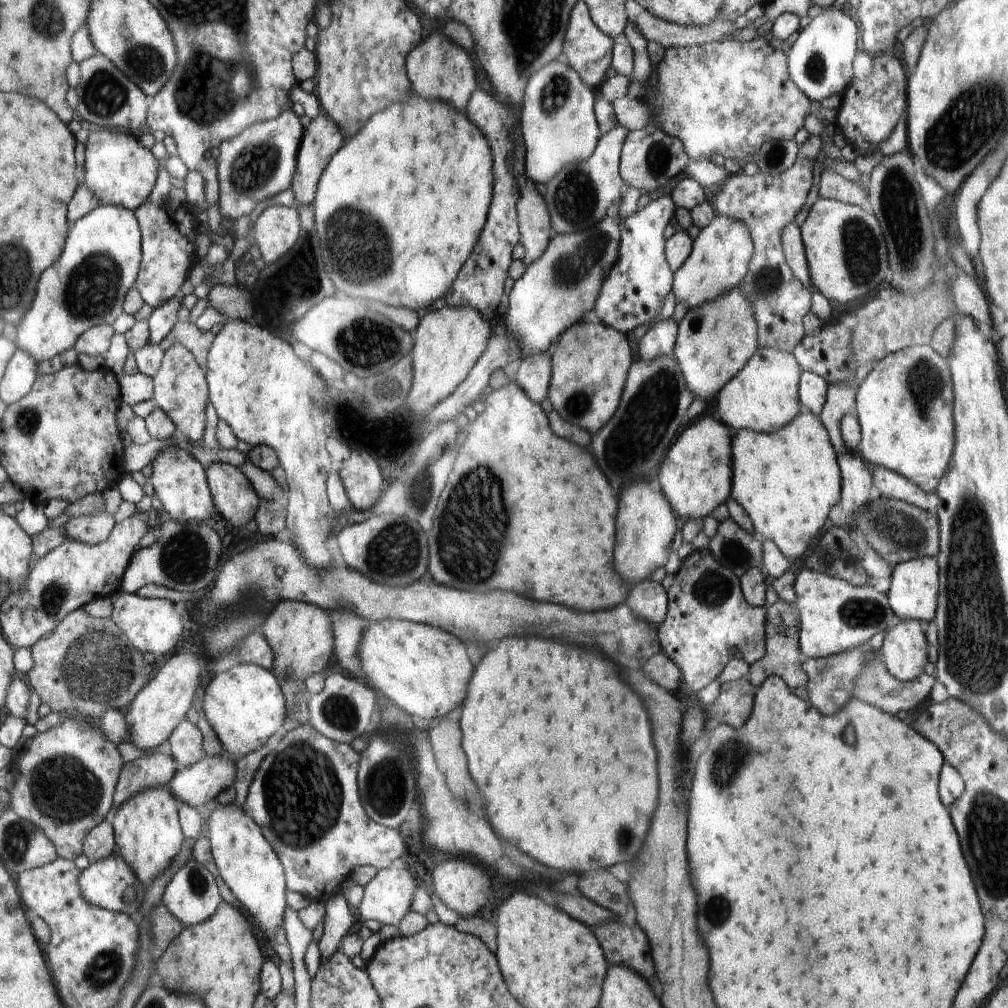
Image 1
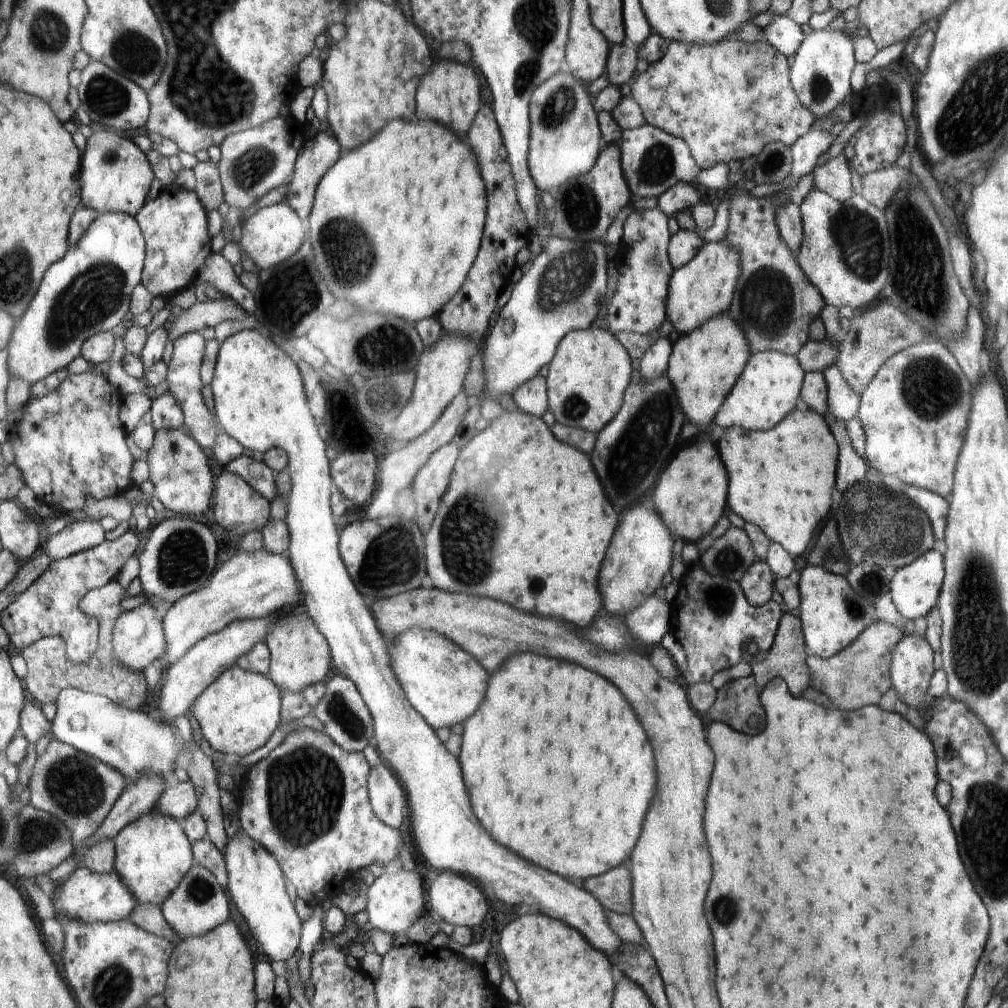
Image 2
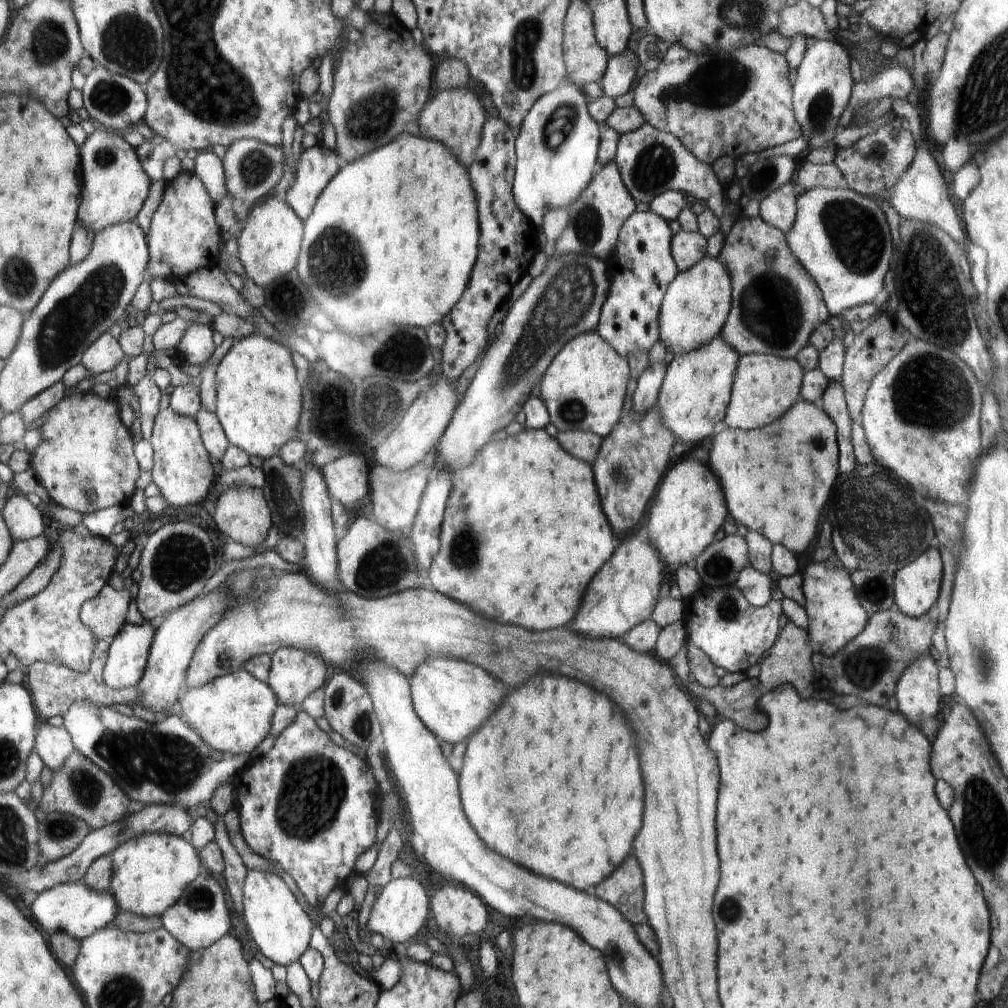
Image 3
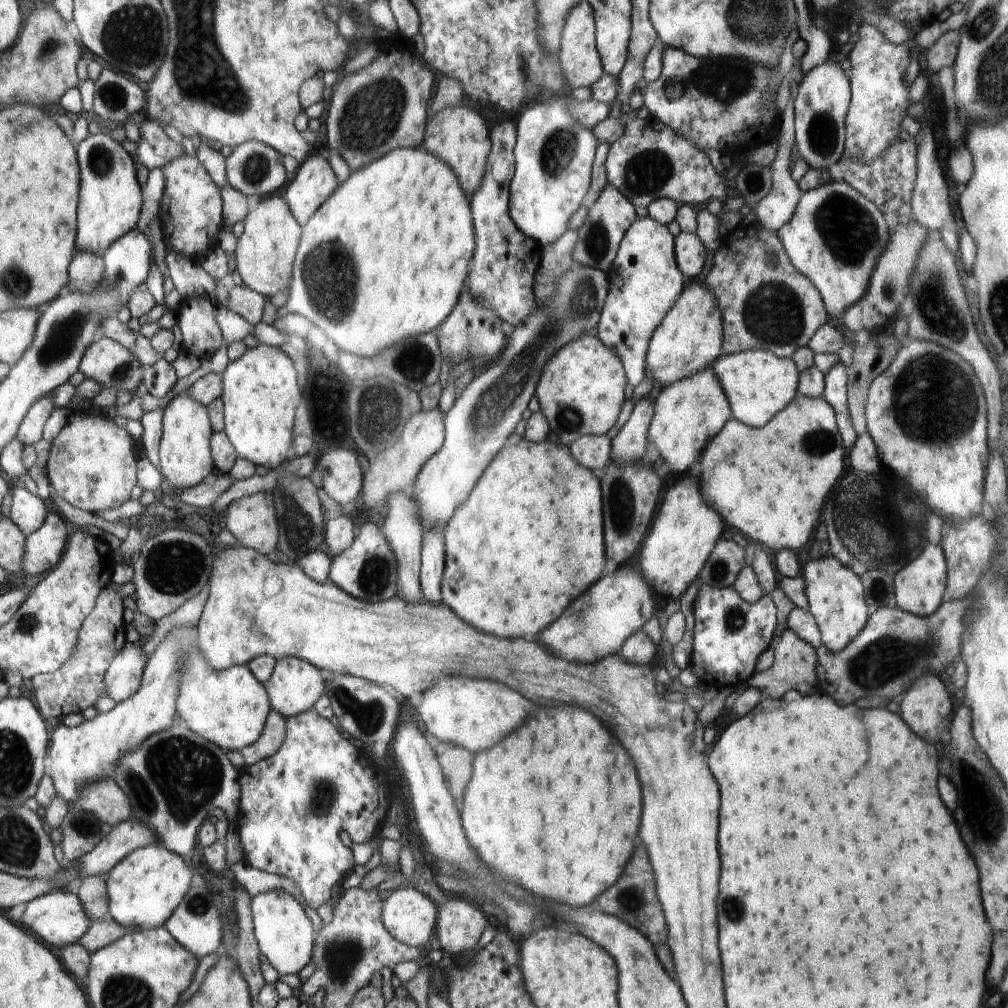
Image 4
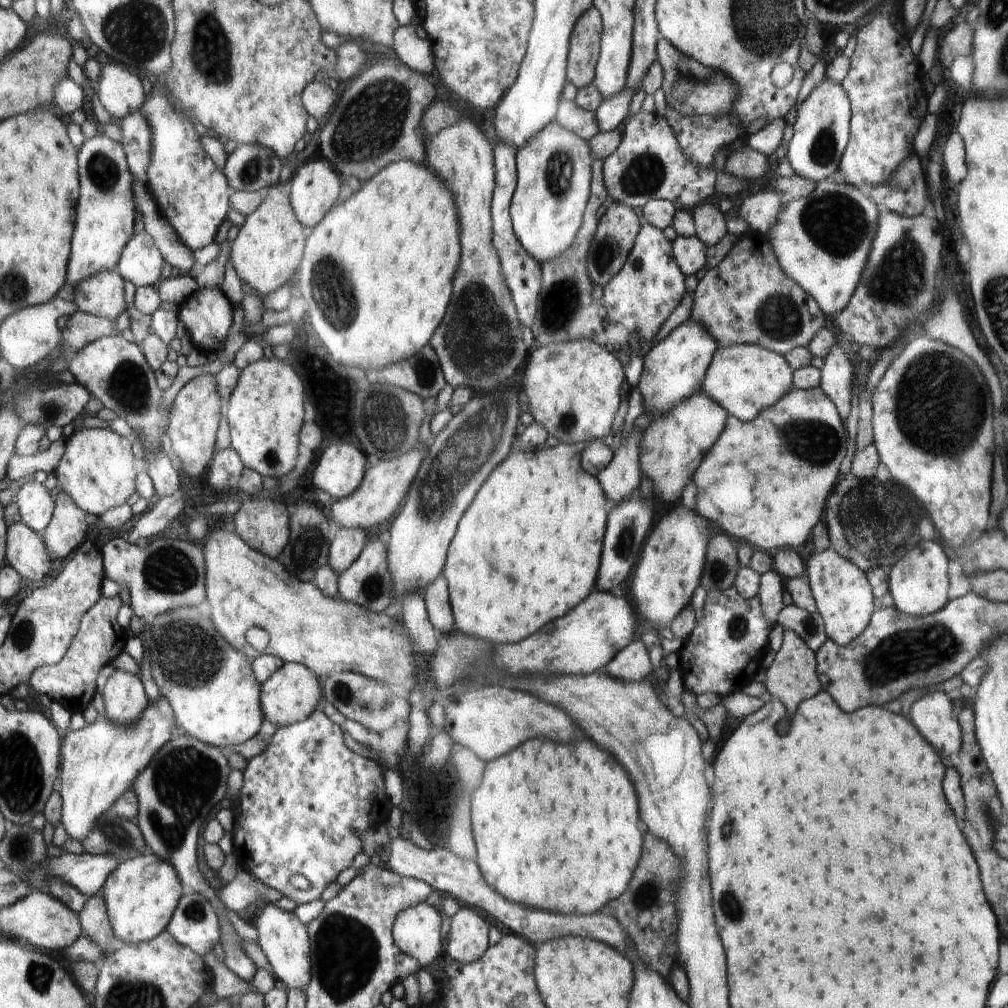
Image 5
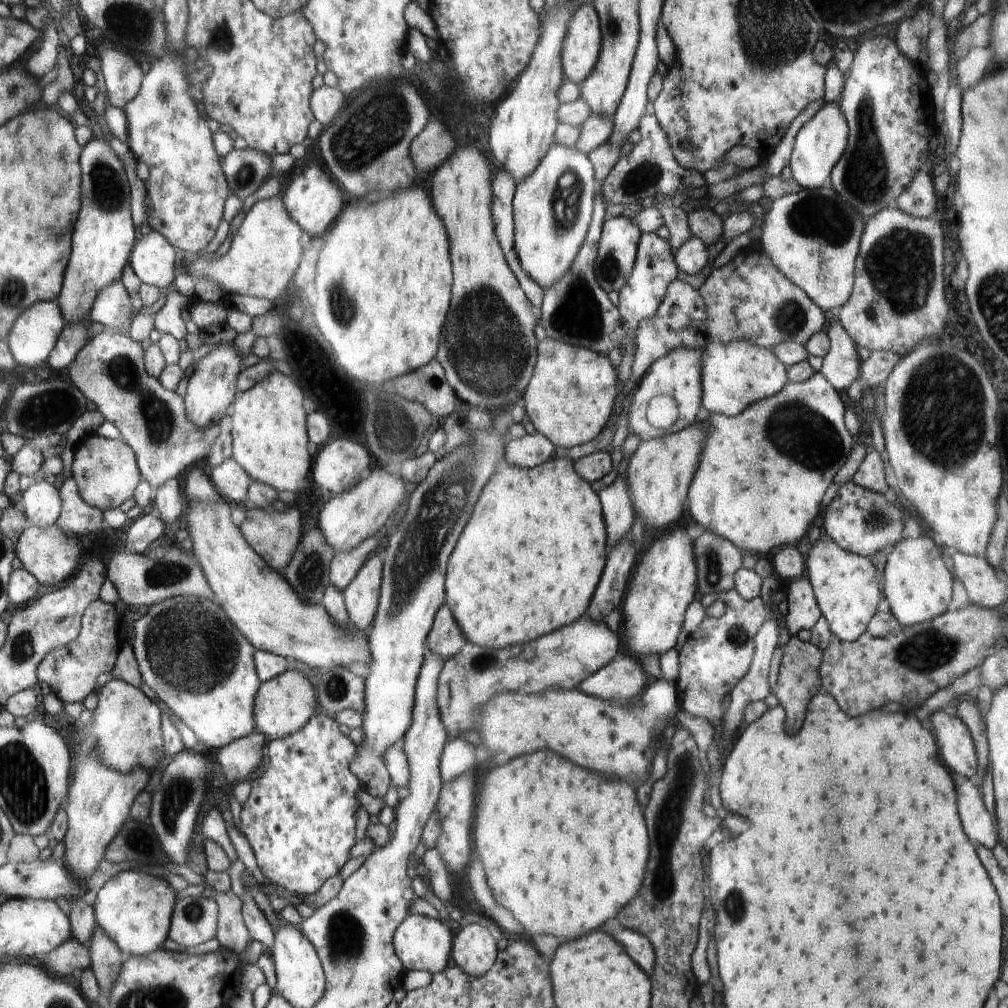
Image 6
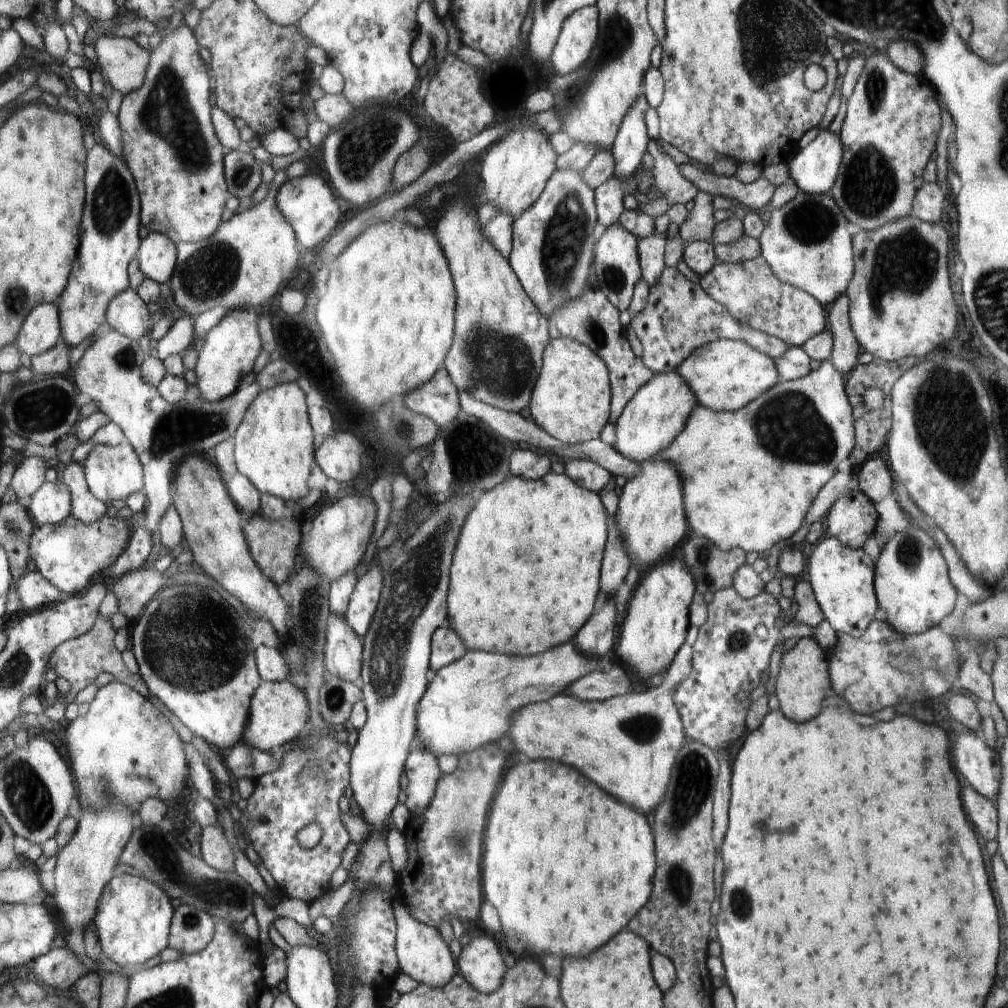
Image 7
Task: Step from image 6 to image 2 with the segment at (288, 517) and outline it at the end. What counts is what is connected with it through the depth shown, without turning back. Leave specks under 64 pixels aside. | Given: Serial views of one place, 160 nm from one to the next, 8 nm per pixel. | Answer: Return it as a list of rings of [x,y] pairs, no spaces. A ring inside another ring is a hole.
[[[226,469],[217,480],[217,494],[214,499],[214,510],[217,528],[232,530],[238,538],[252,532],[262,531],[270,522],[270,502],[265,499],[241,476],[228,472]]]

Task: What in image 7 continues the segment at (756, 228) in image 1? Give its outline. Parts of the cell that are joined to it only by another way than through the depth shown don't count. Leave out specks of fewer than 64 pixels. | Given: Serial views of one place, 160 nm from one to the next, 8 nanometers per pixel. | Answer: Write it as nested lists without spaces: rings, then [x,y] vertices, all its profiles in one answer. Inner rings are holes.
[[[761,255],[741,263],[718,262],[712,271],[699,276],[699,283],[742,324],[778,337],[790,347],[801,347],[826,328],[824,308],[810,293],[782,281]]]

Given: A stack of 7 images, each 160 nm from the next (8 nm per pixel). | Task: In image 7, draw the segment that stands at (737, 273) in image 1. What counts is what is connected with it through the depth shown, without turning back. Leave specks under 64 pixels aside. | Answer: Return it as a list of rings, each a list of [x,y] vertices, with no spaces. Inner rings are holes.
[[[675,370],[672,373],[656,373],[653,379],[633,394],[615,422],[613,447],[627,459],[650,461],[676,442],[696,406],[693,389]]]

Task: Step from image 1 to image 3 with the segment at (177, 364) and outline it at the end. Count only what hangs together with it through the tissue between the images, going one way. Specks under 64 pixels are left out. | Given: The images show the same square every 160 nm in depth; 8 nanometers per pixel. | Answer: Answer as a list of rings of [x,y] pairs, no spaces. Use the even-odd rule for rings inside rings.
[[[189,321],[176,350],[179,362],[192,365],[205,363],[214,354],[210,326],[198,321]],[[203,407],[197,412],[194,418],[199,424],[202,432],[204,445],[210,451],[210,456],[214,460],[222,460],[229,446],[229,439],[225,435],[225,429],[222,428],[218,417],[207,411]]]

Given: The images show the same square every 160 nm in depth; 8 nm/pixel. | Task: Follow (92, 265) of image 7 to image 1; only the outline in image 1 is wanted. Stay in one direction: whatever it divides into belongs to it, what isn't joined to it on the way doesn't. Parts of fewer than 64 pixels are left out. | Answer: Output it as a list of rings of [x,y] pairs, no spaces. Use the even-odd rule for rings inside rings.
[[[94,130],[85,142],[84,184],[97,196],[100,205],[118,205],[133,212],[146,203],[154,188],[158,174],[158,162],[134,136],[122,134],[122,130]]]

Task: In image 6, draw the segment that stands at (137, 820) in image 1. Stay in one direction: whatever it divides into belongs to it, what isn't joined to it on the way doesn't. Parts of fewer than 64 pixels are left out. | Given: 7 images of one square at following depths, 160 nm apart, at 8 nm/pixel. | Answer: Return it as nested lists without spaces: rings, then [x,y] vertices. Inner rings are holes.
[[[131,870],[112,876],[100,888],[93,906],[96,922],[118,945],[125,958],[149,955],[164,944],[176,904],[176,894],[166,883],[163,878]]]

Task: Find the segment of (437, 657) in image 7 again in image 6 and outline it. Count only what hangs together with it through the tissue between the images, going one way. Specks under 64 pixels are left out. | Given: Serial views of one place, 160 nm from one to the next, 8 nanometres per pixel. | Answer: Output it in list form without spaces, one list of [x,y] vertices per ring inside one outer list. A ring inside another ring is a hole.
[[[444,604],[437,612],[433,630],[428,636],[428,653],[441,657],[445,663],[466,644],[466,638],[454,620],[452,611]]]

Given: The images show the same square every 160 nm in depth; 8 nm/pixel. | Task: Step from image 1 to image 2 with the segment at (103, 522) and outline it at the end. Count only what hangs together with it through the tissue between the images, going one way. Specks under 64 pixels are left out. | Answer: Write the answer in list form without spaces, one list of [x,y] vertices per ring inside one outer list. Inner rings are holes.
[[[83,520],[70,523],[64,530],[53,533],[45,551],[54,561],[68,558],[104,542],[104,529],[98,521]]]

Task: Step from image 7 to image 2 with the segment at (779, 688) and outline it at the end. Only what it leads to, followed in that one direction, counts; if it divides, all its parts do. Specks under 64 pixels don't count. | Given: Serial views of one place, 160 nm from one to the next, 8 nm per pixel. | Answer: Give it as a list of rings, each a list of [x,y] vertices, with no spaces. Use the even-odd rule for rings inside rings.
[[[783,612],[780,626],[777,628],[776,640],[769,651],[769,655],[758,664],[751,662],[752,672],[758,688],[761,690],[766,687],[772,680],[778,678],[785,680],[789,691],[795,697],[802,696],[802,692],[808,688],[808,666],[806,666],[806,643],[805,636],[802,636],[802,627],[800,619],[794,618],[792,614]]]

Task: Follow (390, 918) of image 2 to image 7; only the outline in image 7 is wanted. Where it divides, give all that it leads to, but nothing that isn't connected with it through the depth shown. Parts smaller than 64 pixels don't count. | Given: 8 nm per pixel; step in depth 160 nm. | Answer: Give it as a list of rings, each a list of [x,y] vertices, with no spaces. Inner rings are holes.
[[[392,900],[391,904],[397,923],[396,951],[397,960],[401,962],[402,973],[407,974],[419,984],[435,988],[442,988],[450,983],[456,975],[456,966],[446,942],[438,934],[439,930],[417,921],[397,900]]]

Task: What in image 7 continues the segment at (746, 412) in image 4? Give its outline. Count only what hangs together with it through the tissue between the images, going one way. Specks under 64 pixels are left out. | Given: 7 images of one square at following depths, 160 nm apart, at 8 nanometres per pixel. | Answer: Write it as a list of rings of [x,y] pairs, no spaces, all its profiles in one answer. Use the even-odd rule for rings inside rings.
[[[720,339],[690,353],[676,368],[693,389],[697,404],[714,411],[734,412],[779,382],[776,360],[745,342]]]

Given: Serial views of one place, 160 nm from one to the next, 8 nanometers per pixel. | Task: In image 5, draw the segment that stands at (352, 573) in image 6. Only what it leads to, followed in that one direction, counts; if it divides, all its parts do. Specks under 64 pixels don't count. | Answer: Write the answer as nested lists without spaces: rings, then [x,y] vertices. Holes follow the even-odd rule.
[[[335,526],[333,530],[335,537],[331,543],[329,561],[332,570],[340,575],[360,556],[366,544],[367,532],[340,526]]]

